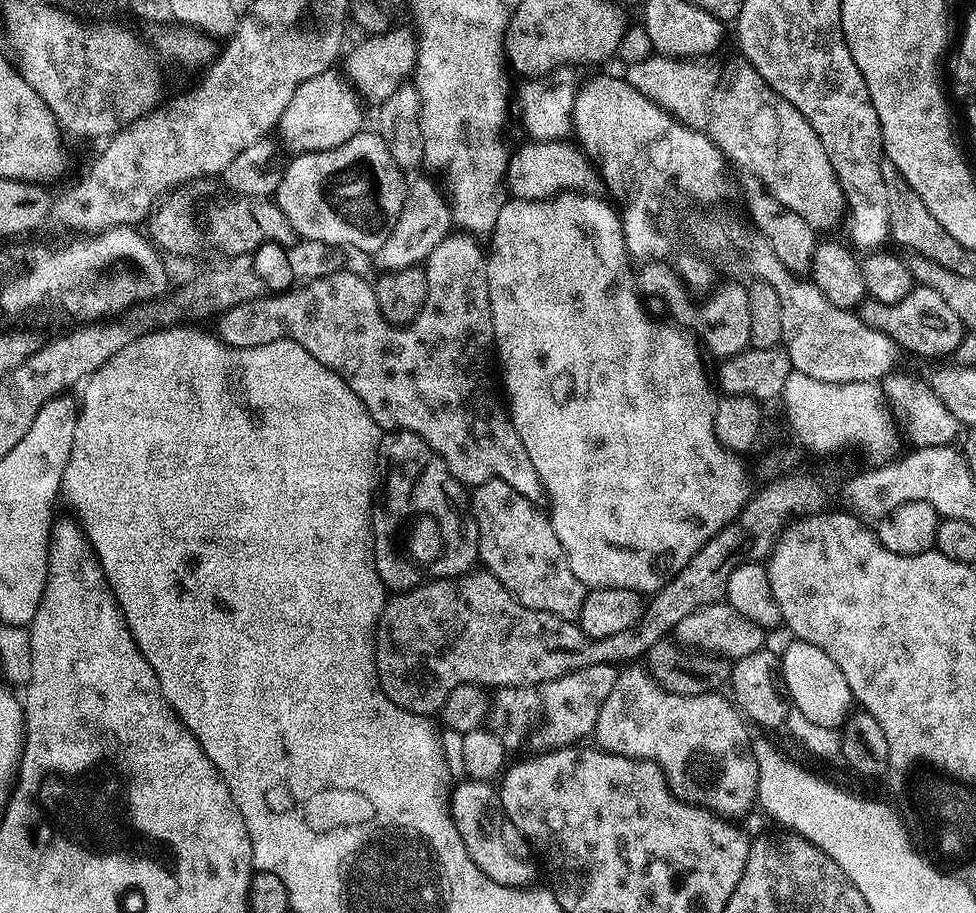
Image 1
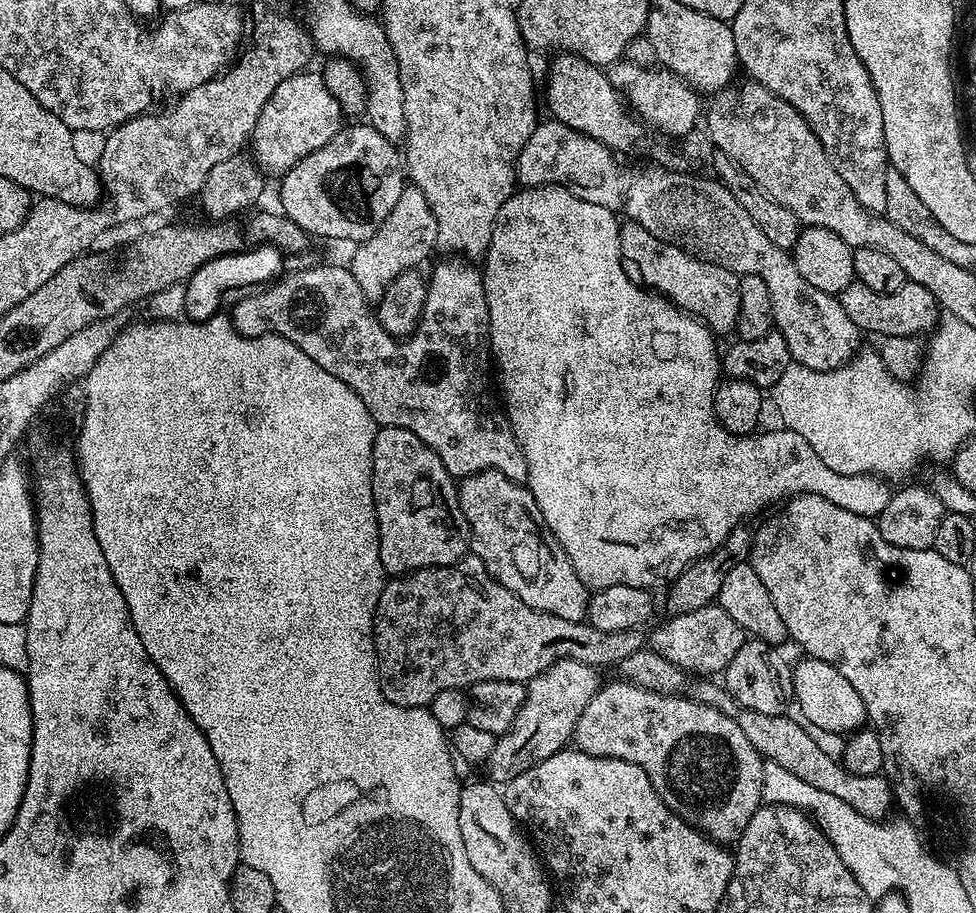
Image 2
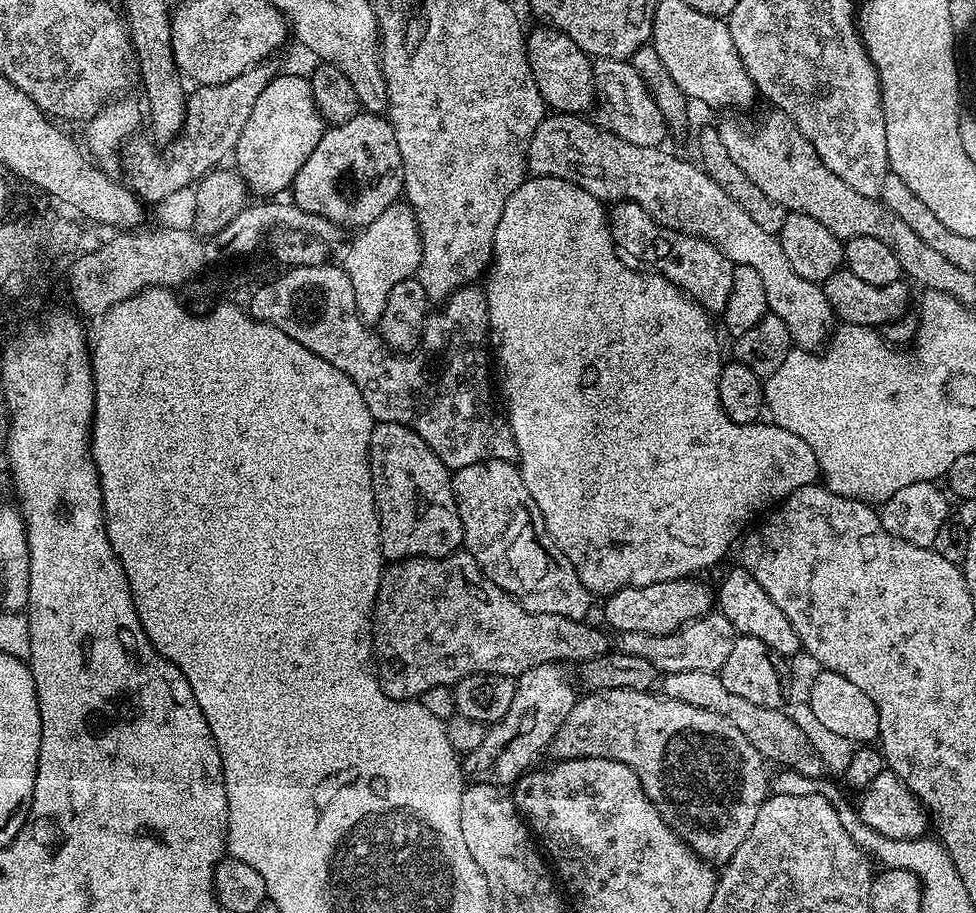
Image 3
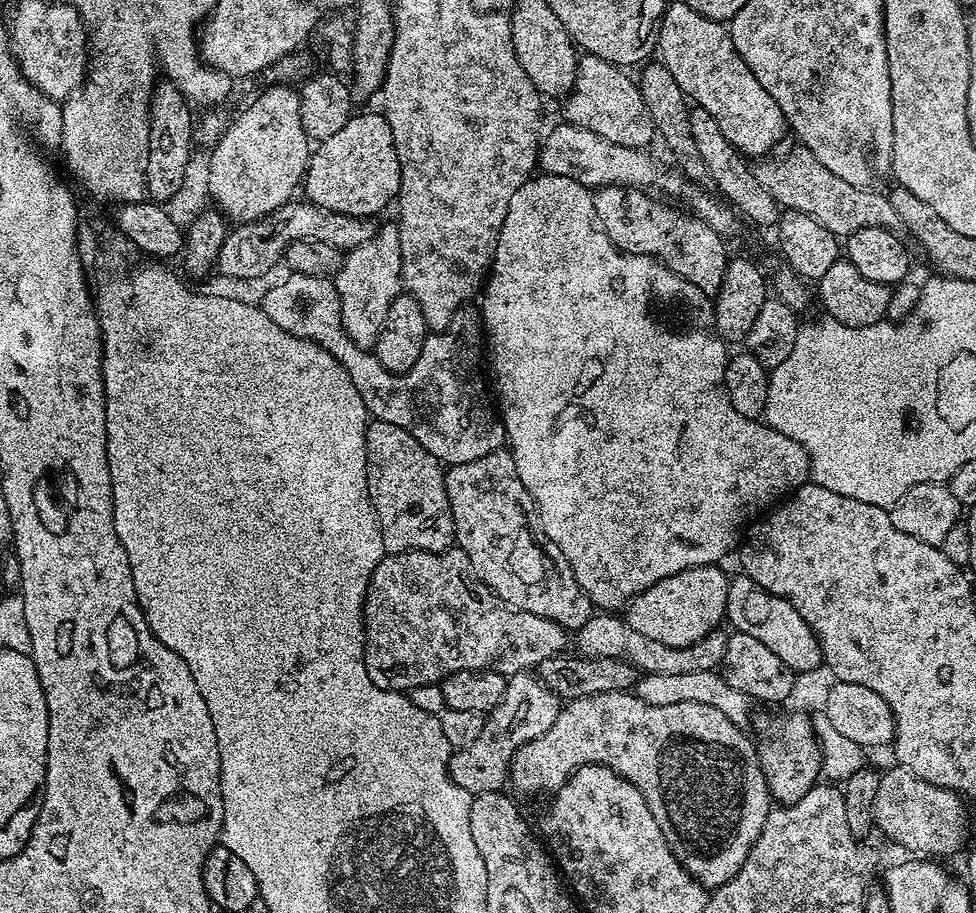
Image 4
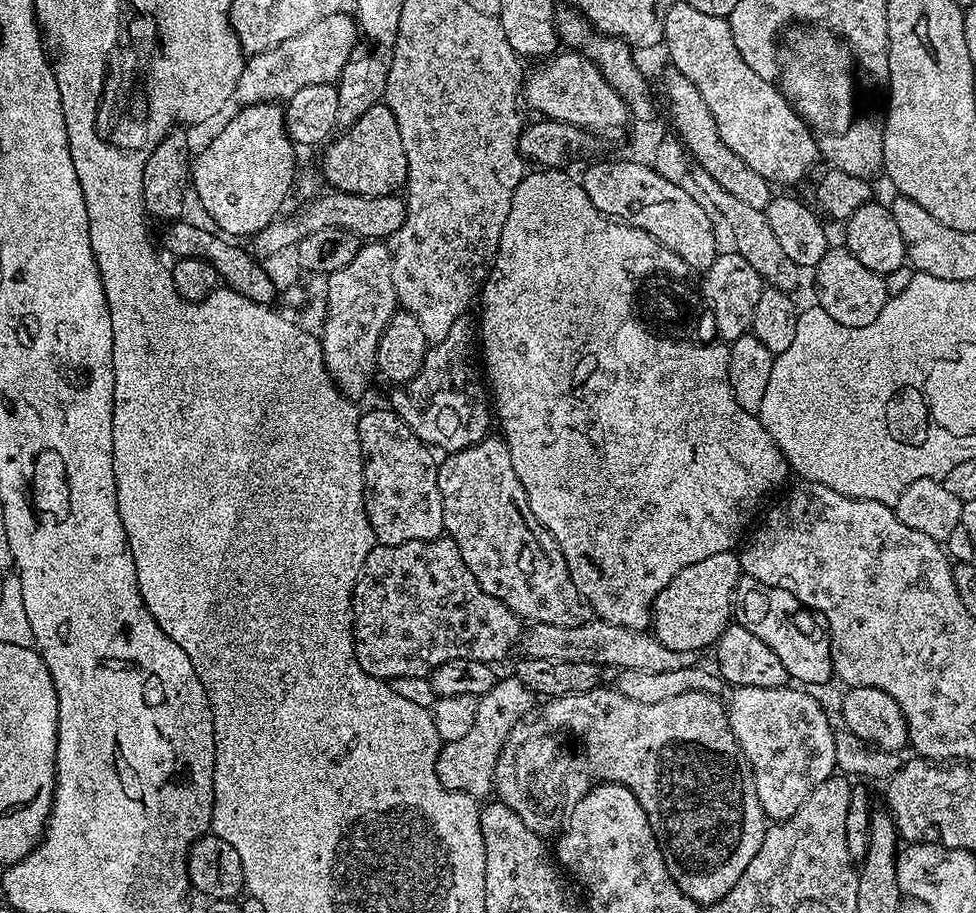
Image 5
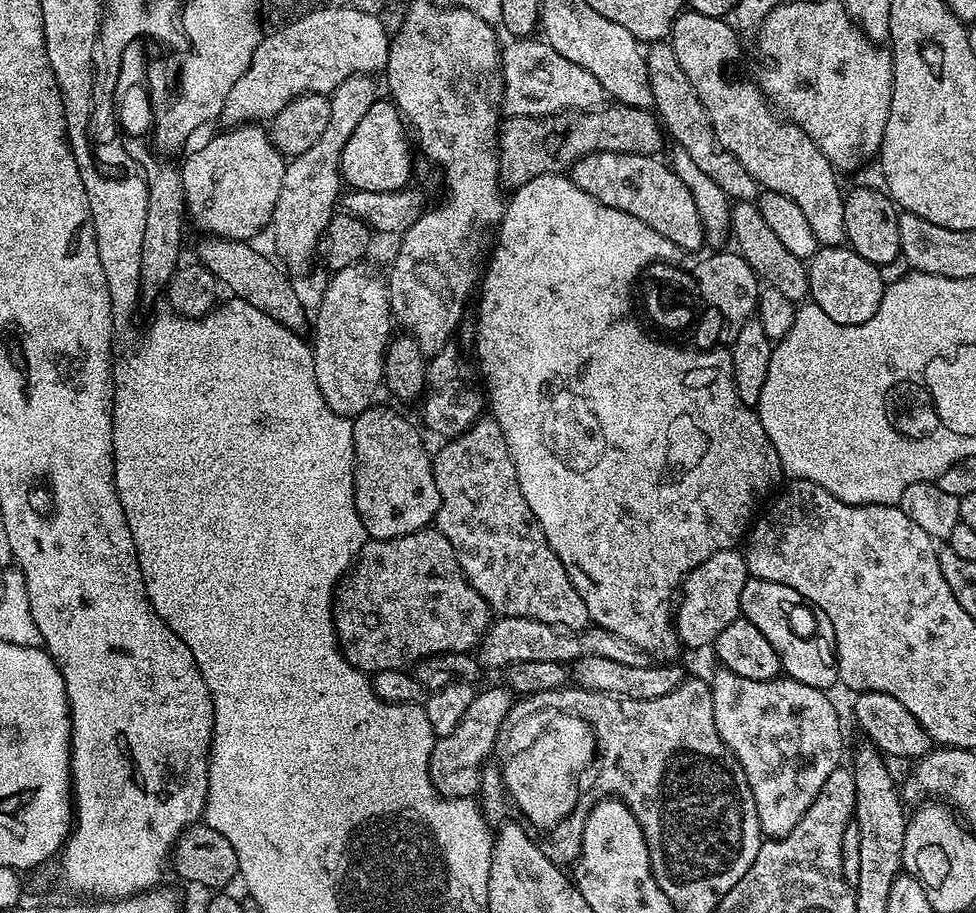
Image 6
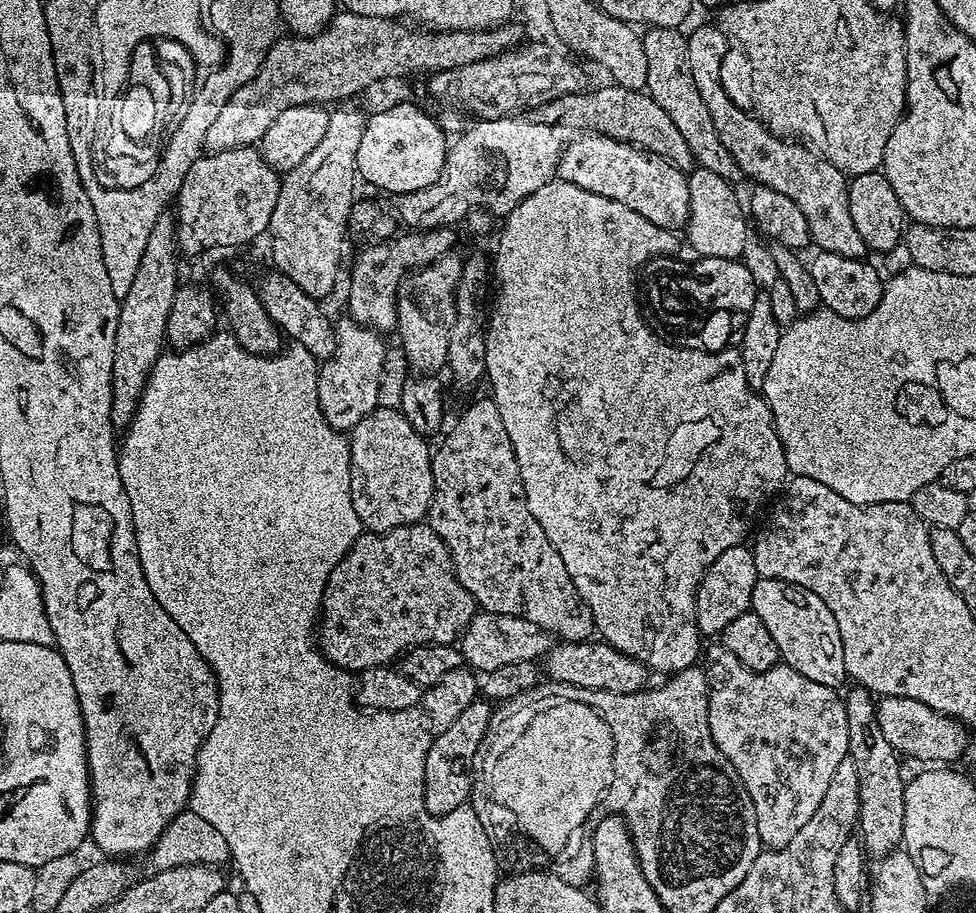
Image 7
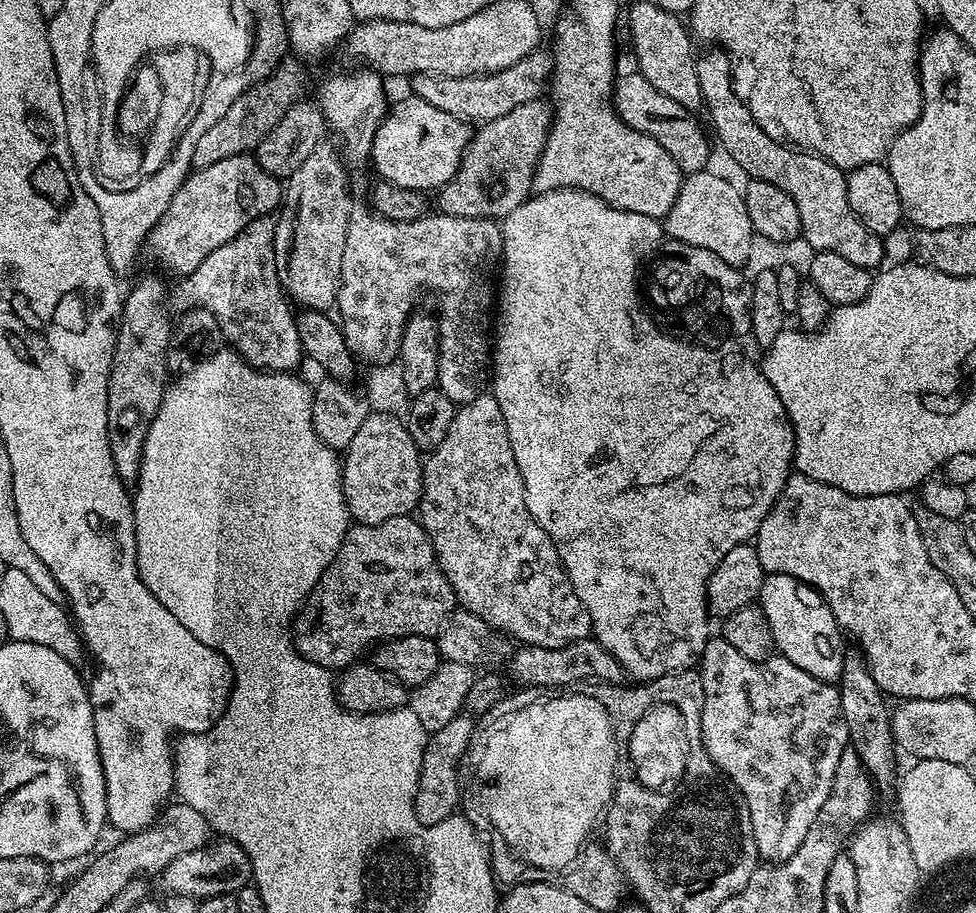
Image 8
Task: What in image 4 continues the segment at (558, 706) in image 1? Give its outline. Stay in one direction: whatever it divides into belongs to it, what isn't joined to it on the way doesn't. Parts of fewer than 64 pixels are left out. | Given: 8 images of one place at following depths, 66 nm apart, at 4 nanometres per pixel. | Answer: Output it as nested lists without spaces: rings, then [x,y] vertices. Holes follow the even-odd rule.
[[[525,670],[515,672],[508,677],[506,694],[502,702],[493,712],[484,716],[484,729],[470,746],[453,751],[448,760],[450,778],[462,790],[470,793],[498,792],[510,780],[512,759],[516,751],[526,742],[536,740],[550,726],[554,726],[554,718],[558,718],[562,707],[560,697],[554,695],[545,684],[540,682],[539,675]]]

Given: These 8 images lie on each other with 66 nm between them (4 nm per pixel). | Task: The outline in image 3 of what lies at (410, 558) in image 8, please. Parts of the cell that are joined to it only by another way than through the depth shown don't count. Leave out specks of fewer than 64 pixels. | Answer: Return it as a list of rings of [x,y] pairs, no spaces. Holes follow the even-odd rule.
[[[467,554],[461,556],[444,556],[441,560],[435,560],[432,556],[416,556],[413,560],[401,559],[399,562],[392,562],[385,567],[383,576],[380,577],[380,593],[376,596],[374,609],[374,648],[378,653],[378,663],[374,671],[376,679],[380,682],[380,689],[390,698],[395,700],[419,701],[426,690],[435,688],[447,688],[455,686],[462,678],[473,676],[483,672],[489,676],[511,676],[518,678],[526,670],[534,666],[551,664],[553,662],[564,662],[560,660],[573,660],[579,662],[598,658],[609,651],[610,640],[607,640],[596,628],[587,628],[587,623],[570,618],[562,618],[558,614],[546,614],[545,612],[527,612],[518,601],[508,592],[503,592],[492,580],[481,572],[480,567],[474,562],[474,558]]]

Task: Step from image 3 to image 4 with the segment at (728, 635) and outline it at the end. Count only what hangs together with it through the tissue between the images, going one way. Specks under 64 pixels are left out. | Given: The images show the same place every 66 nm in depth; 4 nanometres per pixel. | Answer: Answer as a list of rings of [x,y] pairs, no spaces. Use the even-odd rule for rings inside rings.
[[[594,614],[574,632],[575,651],[590,658],[618,658],[621,662],[630,662],[641,673],[650,674],[691,674],[697,670],[716,670],[723,665],[728,636],[717,630],[706,634],[690,646],[662,646],[646,634],[638,634],[627,622],[616,614]]]

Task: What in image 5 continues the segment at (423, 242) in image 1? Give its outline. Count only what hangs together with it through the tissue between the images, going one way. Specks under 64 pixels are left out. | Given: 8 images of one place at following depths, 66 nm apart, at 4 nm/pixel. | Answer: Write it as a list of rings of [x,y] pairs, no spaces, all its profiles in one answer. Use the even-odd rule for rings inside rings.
[[[368,242],[361,245],[358,254],[342,270],[331,272],[328,277],[327,312],[321,323],[320,341],[324,350],[326,370],[342,396],[357,398],[372,384],[376,371],[376,350],[378,341],[385,332],[390,318],[398,310],[396,291],[393,284],[391,249],[382,242]]]

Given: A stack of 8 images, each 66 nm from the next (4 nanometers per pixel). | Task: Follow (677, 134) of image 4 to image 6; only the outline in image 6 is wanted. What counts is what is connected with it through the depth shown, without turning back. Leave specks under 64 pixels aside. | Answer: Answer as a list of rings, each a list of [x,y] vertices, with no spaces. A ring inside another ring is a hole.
[[[736,202],[731,205],[731,237],[736,238],[735,247],[738,249],[741,256],[746,258],[746,262],[757,276],[767,287],[779,290],[782,294],[786,294],[786,298],[797,302],[804,302],[809,299],[810,293],[808,290],[808,265],[805,261],[794,258],[794,254],[790,254],[790,250],[786,250],[786,246],[782,246],[782,242],[770,231],[770,226],[766,222],[766,218],[762,218],[759,207],[752,202]]]

